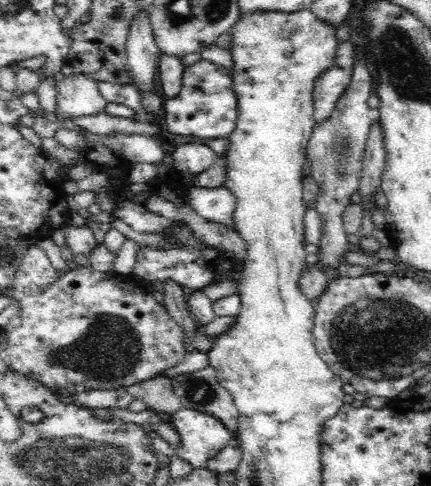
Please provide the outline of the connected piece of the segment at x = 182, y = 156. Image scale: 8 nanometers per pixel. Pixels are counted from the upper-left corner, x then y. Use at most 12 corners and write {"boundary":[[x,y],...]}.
{"boundary":[[205,144],[171,147],[177,173],[197,175],[218,158]]}

